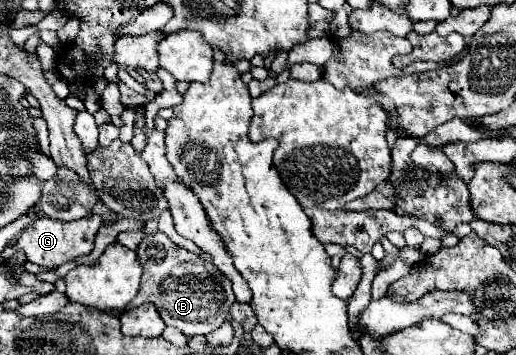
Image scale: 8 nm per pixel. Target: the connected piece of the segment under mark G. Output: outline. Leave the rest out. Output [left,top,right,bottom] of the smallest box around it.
[18,215,102,267]

